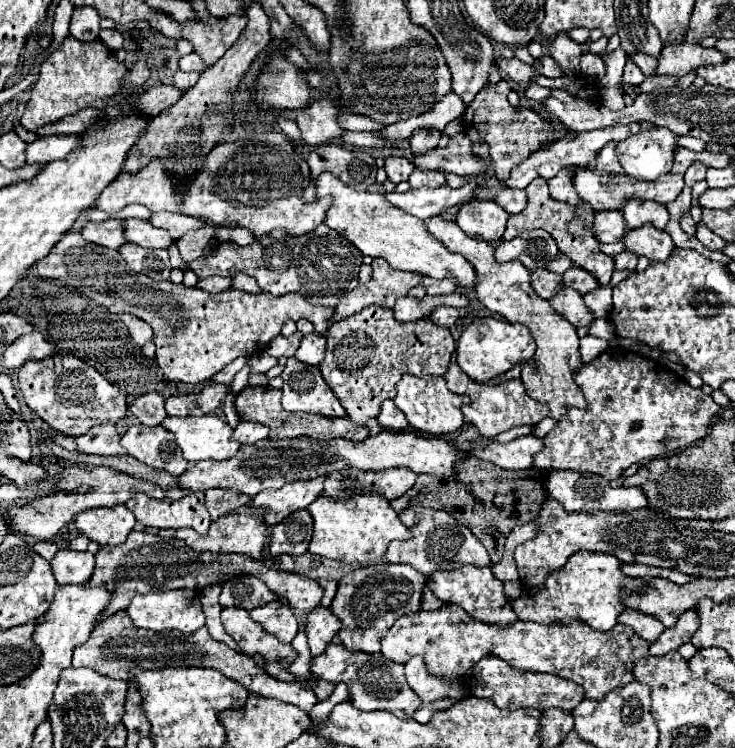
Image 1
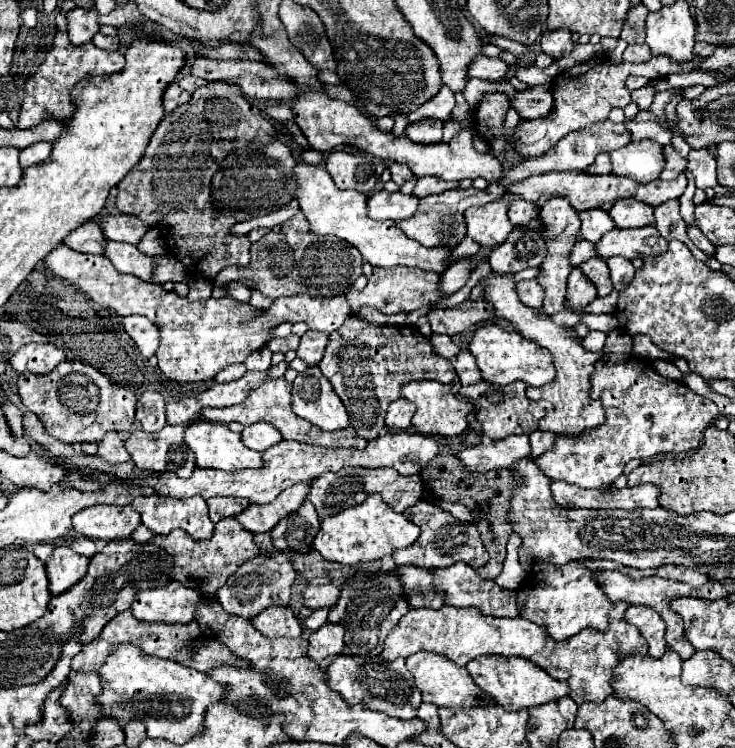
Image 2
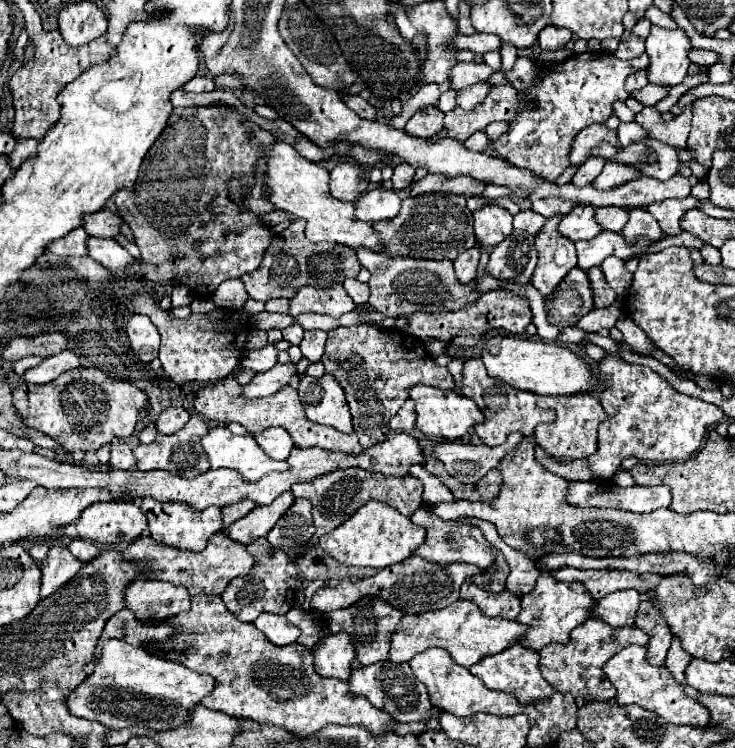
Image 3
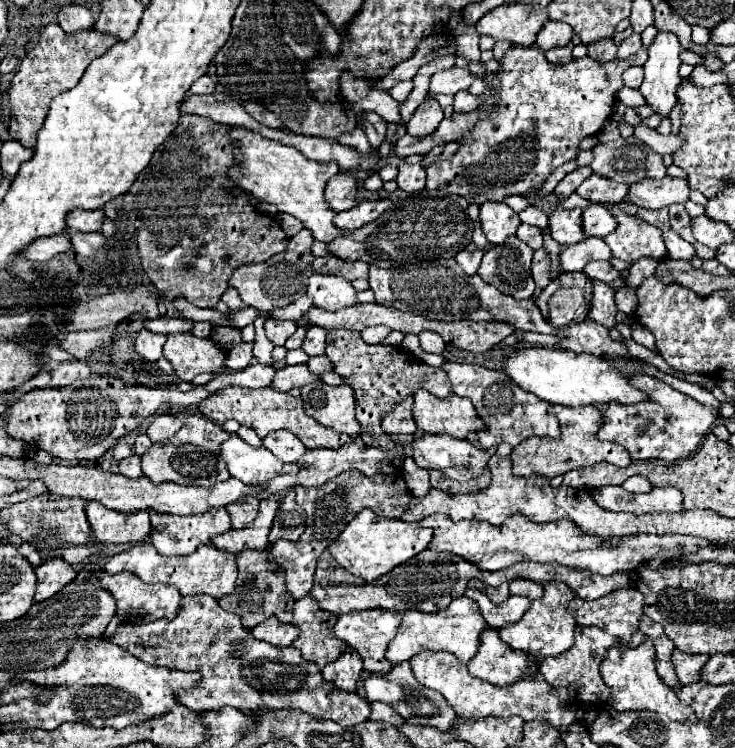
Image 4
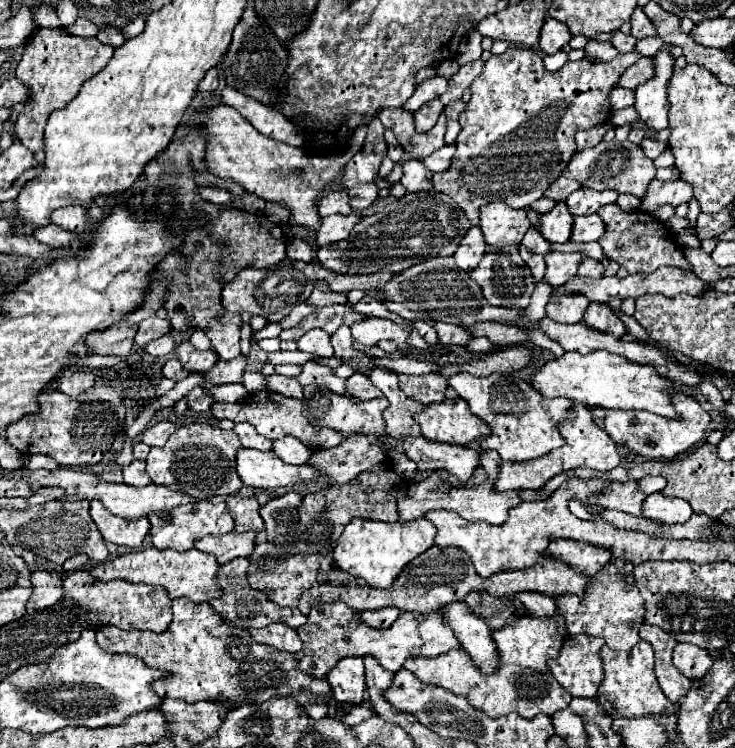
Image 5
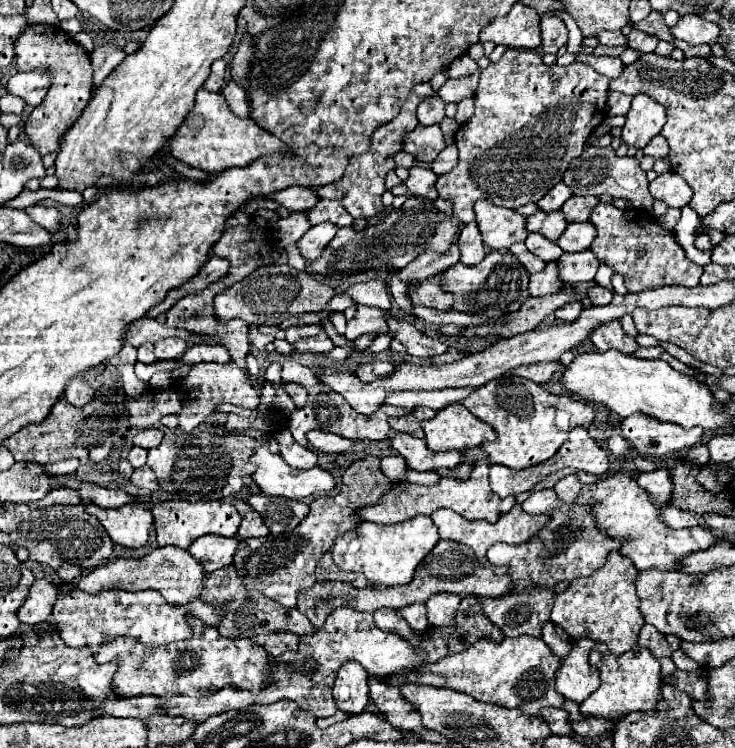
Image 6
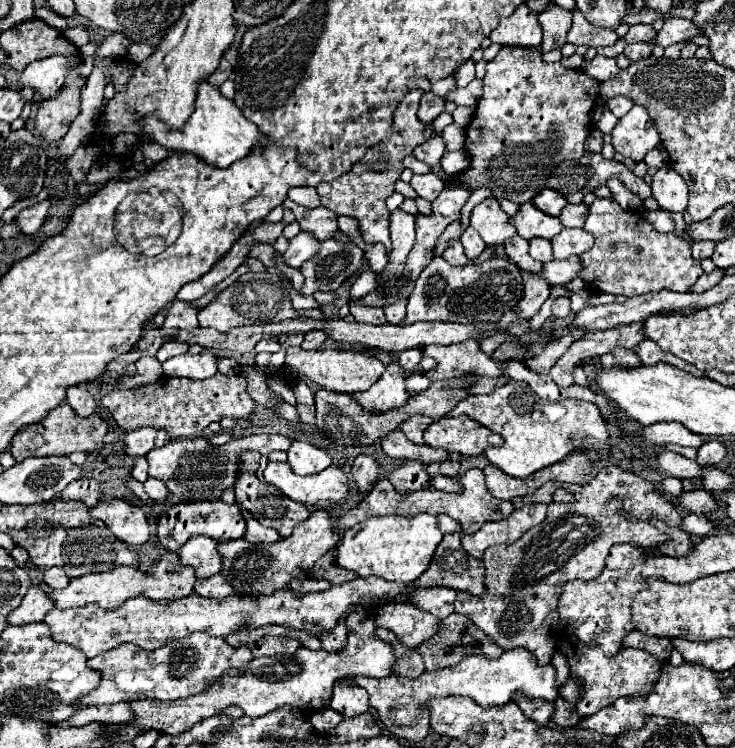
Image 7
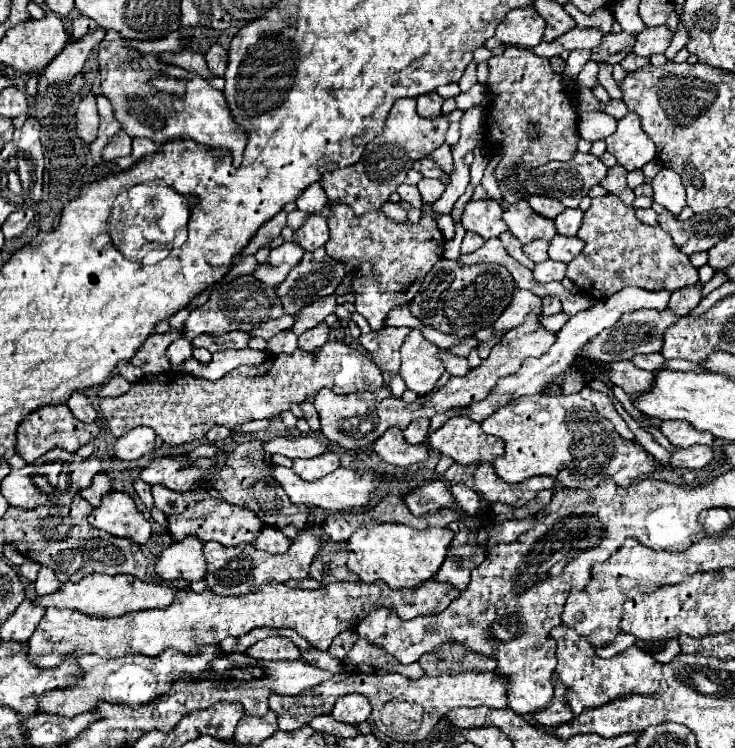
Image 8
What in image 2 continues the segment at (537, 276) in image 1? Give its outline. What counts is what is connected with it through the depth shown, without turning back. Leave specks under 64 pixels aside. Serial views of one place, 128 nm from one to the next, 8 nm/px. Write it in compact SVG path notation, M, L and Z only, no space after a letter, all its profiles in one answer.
M534 278L534 280L518 282L516 288L518 288L518 296L522 298L522 304L526 304L528 308L534 308L534 310L540 310L540 308L542 308L544 292L542 292L540 284L536 282L536 278Z

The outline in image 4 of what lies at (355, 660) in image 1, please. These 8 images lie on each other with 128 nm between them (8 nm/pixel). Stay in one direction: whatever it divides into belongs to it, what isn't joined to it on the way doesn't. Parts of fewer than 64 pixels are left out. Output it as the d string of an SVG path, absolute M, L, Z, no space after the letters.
M408 662L392 666L392 670L388 674L384 674L384 676L376 676L376 674L368 676L364 680L364 690L366 690L366 696L368 696L370 702L380 700L384 704L390 704L404 720L412 718L412 724L434 726L434 728L438 728L442 732L444 730L448 732L454 726L454 720L458 720L458 714L454 712L454 708L450 708L450 704L446 704L446 700L438 692L418 684L418 680L414 678L412 668L410 668Z

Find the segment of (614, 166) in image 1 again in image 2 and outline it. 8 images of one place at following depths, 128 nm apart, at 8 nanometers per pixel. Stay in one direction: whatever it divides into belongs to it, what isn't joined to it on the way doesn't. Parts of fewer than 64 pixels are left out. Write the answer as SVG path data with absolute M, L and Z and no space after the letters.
M606 152L598 154L596 160L594 160L594 164L590 164L590 168L586 168L586 172L590 172L590 174L598 174L598 176L602 176L602 174L610 174L610 172L612 172L610 156L608 156Z

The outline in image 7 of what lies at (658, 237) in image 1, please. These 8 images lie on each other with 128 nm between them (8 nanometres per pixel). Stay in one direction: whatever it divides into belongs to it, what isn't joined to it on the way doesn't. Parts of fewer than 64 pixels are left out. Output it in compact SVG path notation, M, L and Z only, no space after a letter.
M530 274L524 284L522 300L516 304L518 316L524 320L530 320L540 310L540 306L548 296L550 296L550 284L544 282L538 274Z

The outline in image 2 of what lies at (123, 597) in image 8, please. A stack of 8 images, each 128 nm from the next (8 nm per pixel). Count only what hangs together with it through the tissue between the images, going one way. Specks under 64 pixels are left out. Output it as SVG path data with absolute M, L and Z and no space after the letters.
M226 518L216 524L214 536L210 540L196 542L186 532L174 530L168 536L154 536L152 544L160 546L166 554L170 554L174 558L174 568L172 568L174 580L184 582L184 578L186 578L190 582L190 588L204 595L216 594L217 590L226 584L228 576L232 576L238 570L238 566L242 566L244 562L258 556L258 546L254 544L252 538L254 536L250 532L246 532L236 522L236 518Z

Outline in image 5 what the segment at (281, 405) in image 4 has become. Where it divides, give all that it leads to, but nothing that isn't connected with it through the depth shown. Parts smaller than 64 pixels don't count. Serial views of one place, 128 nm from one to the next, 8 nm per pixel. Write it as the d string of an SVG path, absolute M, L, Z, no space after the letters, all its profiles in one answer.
M260 392L254 394L252 398L248 398L244 404L236 402L236 404L226 404L226 402L216 402L210 410L218 420L232 420L232 422L250 422L258 434L262 434L264 438L270 440L278 440L282 436L296 436L302 442L308 442L312 448L320 450L320 448L334 448L342 442L340 432L332 430L332 428L314 428L304 416L302 416L302 402L296 398L286 398L280 394L272 394L272 392Z

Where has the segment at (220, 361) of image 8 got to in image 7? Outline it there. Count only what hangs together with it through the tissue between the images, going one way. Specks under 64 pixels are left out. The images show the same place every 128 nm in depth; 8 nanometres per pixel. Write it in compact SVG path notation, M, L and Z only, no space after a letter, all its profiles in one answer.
M204 350L198 356L192 356L190 352L182 356L174 356L162 364L164 374L168 376L182 376L182 378L210 378L218 372L218 354Z

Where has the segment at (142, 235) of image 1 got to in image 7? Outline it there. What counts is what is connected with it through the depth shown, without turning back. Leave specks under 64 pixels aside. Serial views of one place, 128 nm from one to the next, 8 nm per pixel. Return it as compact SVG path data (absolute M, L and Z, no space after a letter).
M38 202L30 208L24 208L16 214L14 222L18 224L18 228L22 228L22 234L30 236L30 234L36 234L40 230L40 226L44 224L44 218L46 218L46 210L48 210L48 202Z

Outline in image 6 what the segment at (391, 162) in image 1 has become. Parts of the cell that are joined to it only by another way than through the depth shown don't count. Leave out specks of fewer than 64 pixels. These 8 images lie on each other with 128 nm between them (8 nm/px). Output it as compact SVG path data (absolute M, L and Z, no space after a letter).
M414 166L410 170L410 176L408 180L404 182L406 188L416 194L416 196L422 196L422 198L430 198L430 200L436 200L438 198L438 192L436 192L436 174L426 168L426 166Z

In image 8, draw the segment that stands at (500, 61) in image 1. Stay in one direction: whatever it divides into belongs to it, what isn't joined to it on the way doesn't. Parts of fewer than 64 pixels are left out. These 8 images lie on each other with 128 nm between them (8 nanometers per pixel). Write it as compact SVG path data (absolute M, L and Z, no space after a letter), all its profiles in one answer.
M414 98L396 100L386 118L382 140L370 142L356 164L346 166L342 170L326 172L322 176L320 184L328 200L348 204L354 212L358 212L358 216L370 210L380 210L382 204L388 202L390 194L396 192L396 188L406 180L406 174L412 168L412 164L420 158L430 156L434 148L444 144L444 134L448 127L449 120L443 114L433 120L418 116Z

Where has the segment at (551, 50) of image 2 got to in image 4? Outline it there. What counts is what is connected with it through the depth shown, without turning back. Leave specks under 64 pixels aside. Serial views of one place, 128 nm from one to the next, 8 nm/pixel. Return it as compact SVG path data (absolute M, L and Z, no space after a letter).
M548 20L542 26L542 32L538 32L536 44L546 52L546 50L558 48L558 46L568 46L570 40L572 40L572 36L574 36L574 30L570 26L566 26L564 22L552 22L552 20Z

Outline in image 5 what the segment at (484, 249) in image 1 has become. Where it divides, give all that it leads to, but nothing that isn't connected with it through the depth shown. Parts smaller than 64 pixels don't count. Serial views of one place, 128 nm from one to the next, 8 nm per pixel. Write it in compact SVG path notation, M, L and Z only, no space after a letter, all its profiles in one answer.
M576 404L572 410L572 418L566 420L560 428L566 444L556 448L554 452L538 458L538 460L530 460L530 462L502 462L500 464L500 474L498 480L494 484L494 488L498 492L506 492L506 490L522 490L522 488L530 488L536 490L540 486L544 486L552 476L572 470L572 468L594 468L600 472L608 472L612 468L616 468L620 464L620 454L618 454L618 446L610 440L610 436L606 436L604 430L600 430L594 420L592 414L586 406Z

